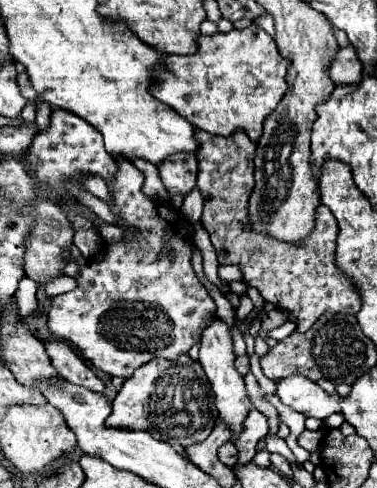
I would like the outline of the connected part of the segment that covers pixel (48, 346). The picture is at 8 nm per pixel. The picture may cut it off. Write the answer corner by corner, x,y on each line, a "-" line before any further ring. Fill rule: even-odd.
44,341
44,349
58,371
58,375
74,385
82,385
90,391
104,391
104,383
94,375
94,371
78,357
72,347
64,341

